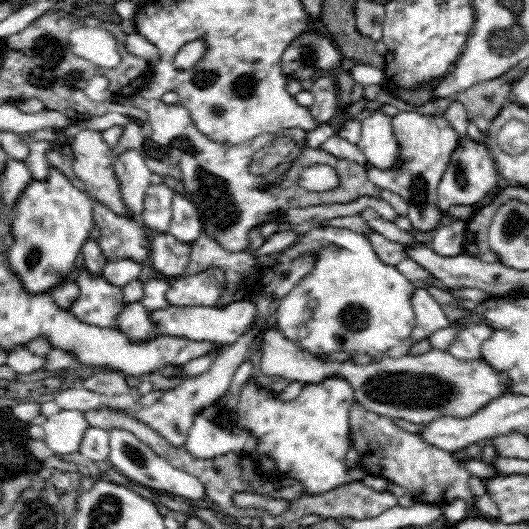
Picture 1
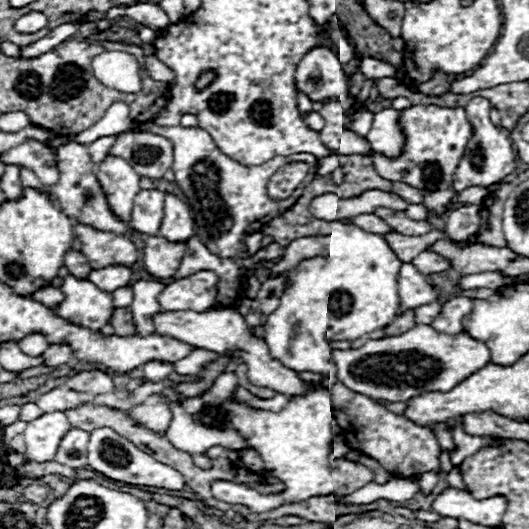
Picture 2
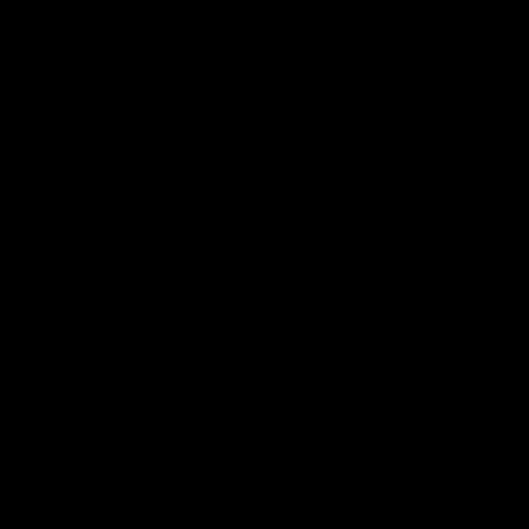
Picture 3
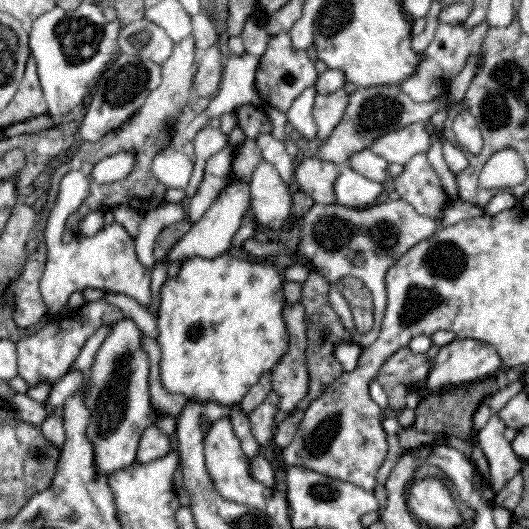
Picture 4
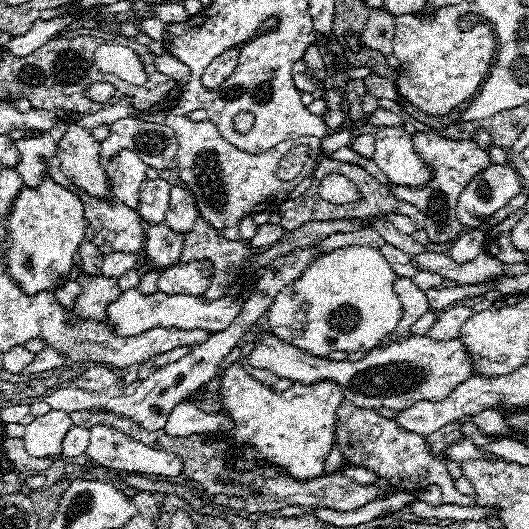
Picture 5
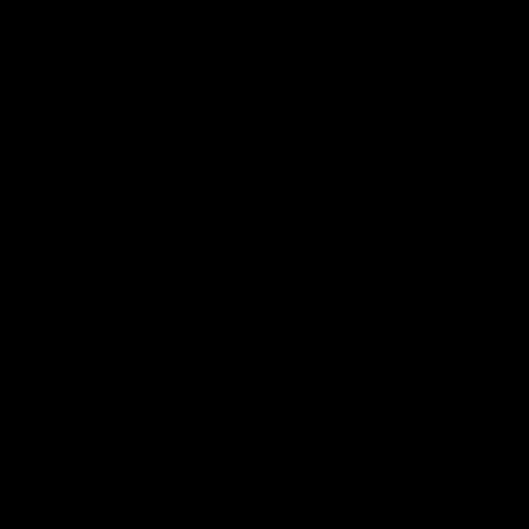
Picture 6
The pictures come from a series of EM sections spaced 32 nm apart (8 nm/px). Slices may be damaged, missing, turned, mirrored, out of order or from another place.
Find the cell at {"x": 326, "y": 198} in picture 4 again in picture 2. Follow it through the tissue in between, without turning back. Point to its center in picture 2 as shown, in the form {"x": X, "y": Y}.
{"x": 162, "y": 260}

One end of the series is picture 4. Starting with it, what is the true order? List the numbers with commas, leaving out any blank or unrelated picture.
4, 2, 1, 5

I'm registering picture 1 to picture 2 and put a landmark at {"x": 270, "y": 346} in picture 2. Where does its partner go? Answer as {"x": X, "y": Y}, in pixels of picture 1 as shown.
{"x": 284, "y": 327}

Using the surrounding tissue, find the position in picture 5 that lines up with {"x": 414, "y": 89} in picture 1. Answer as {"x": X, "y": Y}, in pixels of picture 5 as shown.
{"x": 433, "y": 109}

